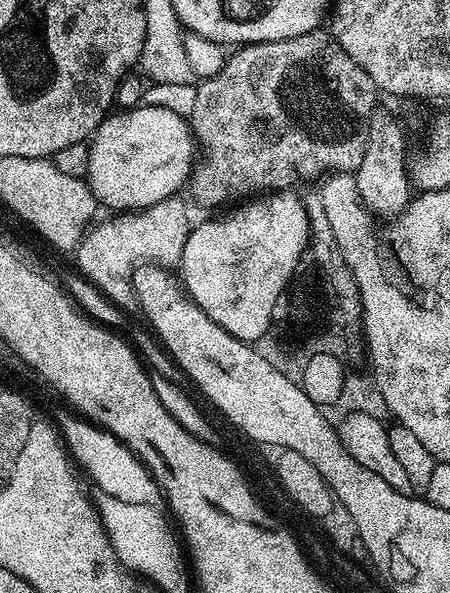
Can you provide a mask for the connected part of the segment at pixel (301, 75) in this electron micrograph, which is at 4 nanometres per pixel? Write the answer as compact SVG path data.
M316 28L310 33L296 35L292 39L280 39L279 41L255 41L253 45L244 45L235 48L233 52L225 58L223 69L219 74L212 75L206 80L199 80L196 85L196 101L188 110L188 120L194 135L195 142L200 146L200 160L188 182L188 189L194 192L194 197L202 205L222 205L229 206L234 203L234 193L246 194L246 189L254 189L261 194L258 185L268 186L270 191L286 191L291 187L286 184L286 169L290 165L298 165L297 170L302 179L314 177L317 173L321 175L335 173L354 173L360 167L364 159L364 151L368 143L368 127L370 126L370 115L379 104L379 89L374 86L368 71L336 43L336 39L328 31Z

